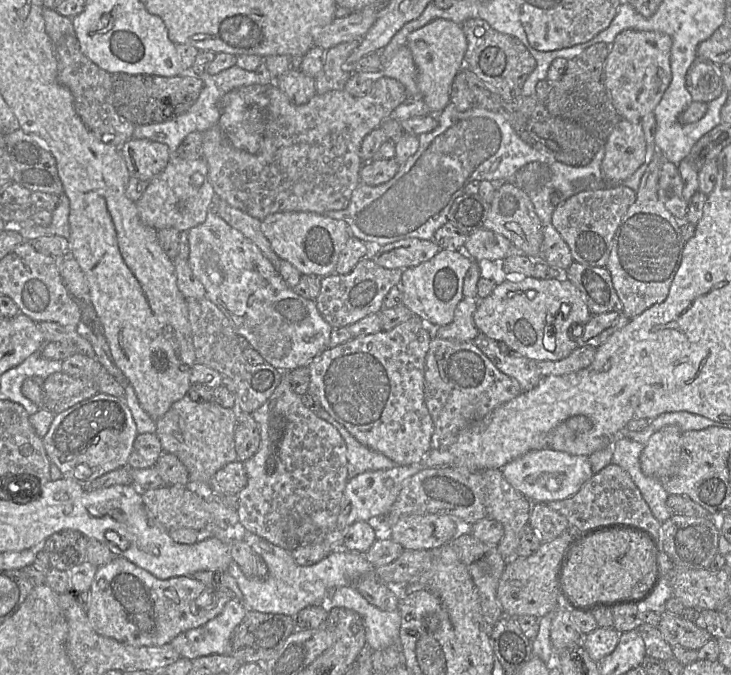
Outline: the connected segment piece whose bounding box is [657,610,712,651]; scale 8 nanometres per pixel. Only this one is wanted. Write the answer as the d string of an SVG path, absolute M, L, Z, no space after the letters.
M667 610L661 613L657 628L671 646L682 646L696 651L712 638L707 630L698 627L682 615L674 615Z

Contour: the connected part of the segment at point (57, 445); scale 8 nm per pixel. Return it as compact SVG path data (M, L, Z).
M98 393L55 414L42 438L46 454L64 478L88 485L94 479L128 466L137 428L125 399Z

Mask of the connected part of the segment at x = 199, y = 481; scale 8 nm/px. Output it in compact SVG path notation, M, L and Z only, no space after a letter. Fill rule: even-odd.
M188 396L176 401L169 410L156 420L156 435L160 440L163 453L171 453L178 457L189 473L186 487L197 491L201 485L207 485L214 474L229 463L238 461L235 448L235 427L237 409L224 408L215 402L197 403Z

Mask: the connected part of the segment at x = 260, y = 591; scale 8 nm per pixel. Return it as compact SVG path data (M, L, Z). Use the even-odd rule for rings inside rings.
M244 529L244 541L251 546L256 555L265 560L268 567L266 578L247 577L234 561L227 569L227 573L237 581L243 594L242 603L248 610L296 617L302 609L308 606L329 606L335 590L346 586L356 588L357 581L364 574L375 569L365 558L365 554L343 549L335 549L316 564L301 566L295 562L291 551L276 546L246 529Z

